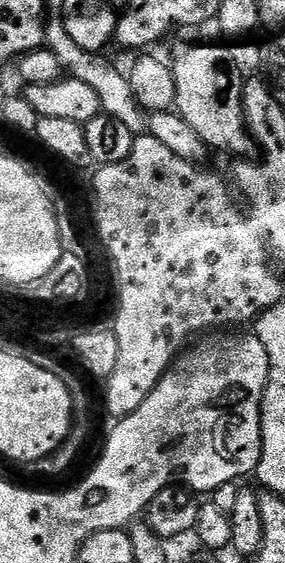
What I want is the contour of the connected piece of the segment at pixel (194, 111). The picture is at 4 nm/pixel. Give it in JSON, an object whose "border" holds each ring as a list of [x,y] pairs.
{"border":[[[200,42],[197,48],[184,48],[176,56],[176,61],[171,61],[172,81],[176,91],[175,111],[180,113],[180,117],[202,138],[202,142],[207,144],[209,149],[220,152],[233,152],[236,158],[244,158],[250,146],[252,147],[251,137],[248,135],[244,123],[244,86],[242,77],[237,72],[237,68],[232,62],[231,51],[226,47],[215,48],[212,42]]]}

